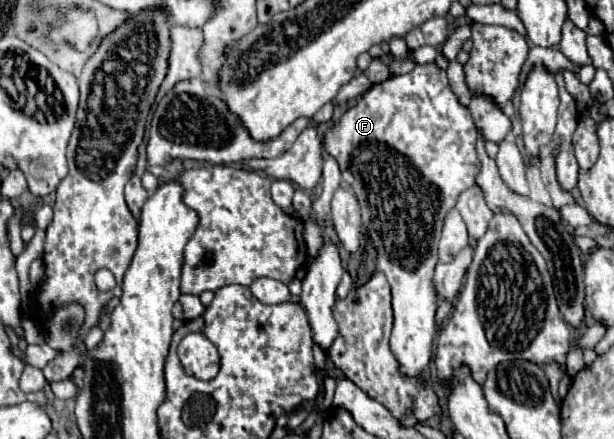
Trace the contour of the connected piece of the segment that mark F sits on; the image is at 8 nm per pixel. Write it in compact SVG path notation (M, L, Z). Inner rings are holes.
M435 63L415 65L415 69L411 73L407 73L407 75L391 77L391 79L383 81L383 83L371 85L371 89L365 91L363 97L351 109L347 109L347 113L343 113L343 117L337 123L333 123L333 127L325 135L325 149L327 149L327 153L331 153L337 159L345 183L353 189L353 193L359 199L363 223L365 223L365 227L369 231L369 237L371 237L375 249L377 249L377 267L379 267L379 271L383 271L387 275L387 281L391 285L391 291L393 291L391 351L393 351L395 359L401 365L399 367L401 373L407 375L407 377L421 377L425 373L429 361L431 361L431 355L433 355L431 349L433 349L433 337L435 337L435 309L437 309L437 299L435 299L437 295L435 295L435 289L433 289L433 271L435 271L435 265L437 265L437 245L439 245L439 239L441 239L441 229L443 229L443 221L445 221L447 211L455 207L459 193L463 193L471 185L475 185L475 177L477 177L477 173L481 169L481 163L479 163L477 153L475 153L475 141L477 141L477 129L473 125L473 117L471 117L469 109L463 107L457 101L455 93L449 87L447 73L443 69L439 69Z

